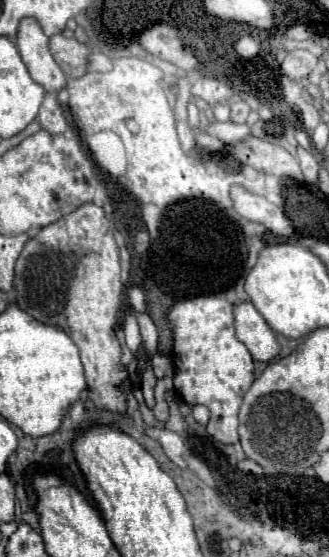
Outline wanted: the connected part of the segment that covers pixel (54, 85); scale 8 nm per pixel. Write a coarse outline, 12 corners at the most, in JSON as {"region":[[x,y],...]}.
{"region":[[34,19],[22,21],[16,45],[44,91],[66,89],[66,75],[50,55]]}

